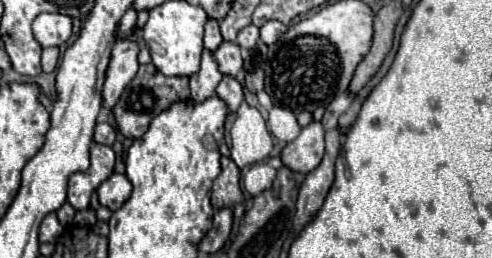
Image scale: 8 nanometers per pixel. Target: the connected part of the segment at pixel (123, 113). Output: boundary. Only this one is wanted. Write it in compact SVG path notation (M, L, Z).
M148 63L148 65L140 65L136 77L128 83L128 87L124 89L120 101L118 101L116 107L114 107L114 117L116 117L116 125L118 125L120 133L122 133L124 137L138 139L138 137L142 137L142 133L146 133L148 123L152 121L152 117L156 117L160 111L168 109L174 101L188 99L188 97L190 97L188 79L180 77L180 97L178 97L178 89L176 89L176 85L178 85L178 81L174 83L174 79L162 75L152 63Z

